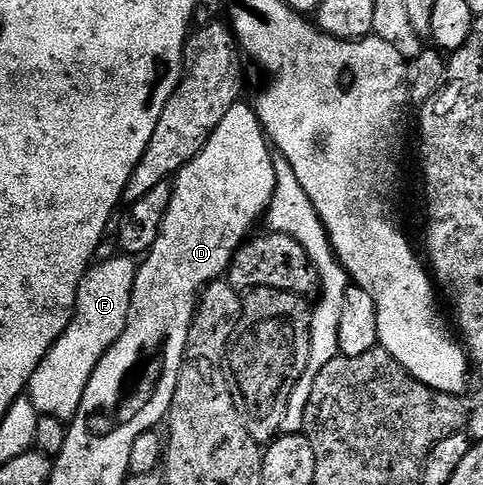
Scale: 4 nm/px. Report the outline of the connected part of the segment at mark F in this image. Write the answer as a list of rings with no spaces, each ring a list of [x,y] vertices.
[[[118,256],[108,261],[100,260],[88,269],[79,288],[75,314],[69,327],[59,336],[45,359],[41,359],[37,371],[33,371],[26,396],[30,397],[33,407],[42,416],[56,417],[68,423],[75,418],[97,363],[101,363],[109,347],[113,347],[125,331],[131,318],[131,296],[137,265],[130,256]]]

